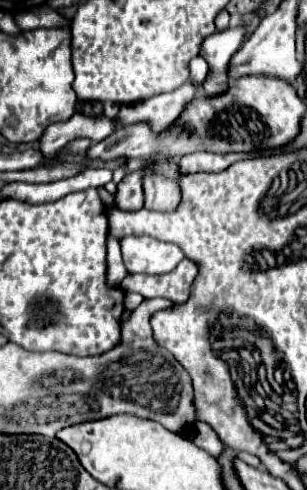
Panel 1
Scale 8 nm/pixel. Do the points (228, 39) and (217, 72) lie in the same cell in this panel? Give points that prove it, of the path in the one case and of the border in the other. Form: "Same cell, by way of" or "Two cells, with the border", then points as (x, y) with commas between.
Same cell, by way of (220, 56)

